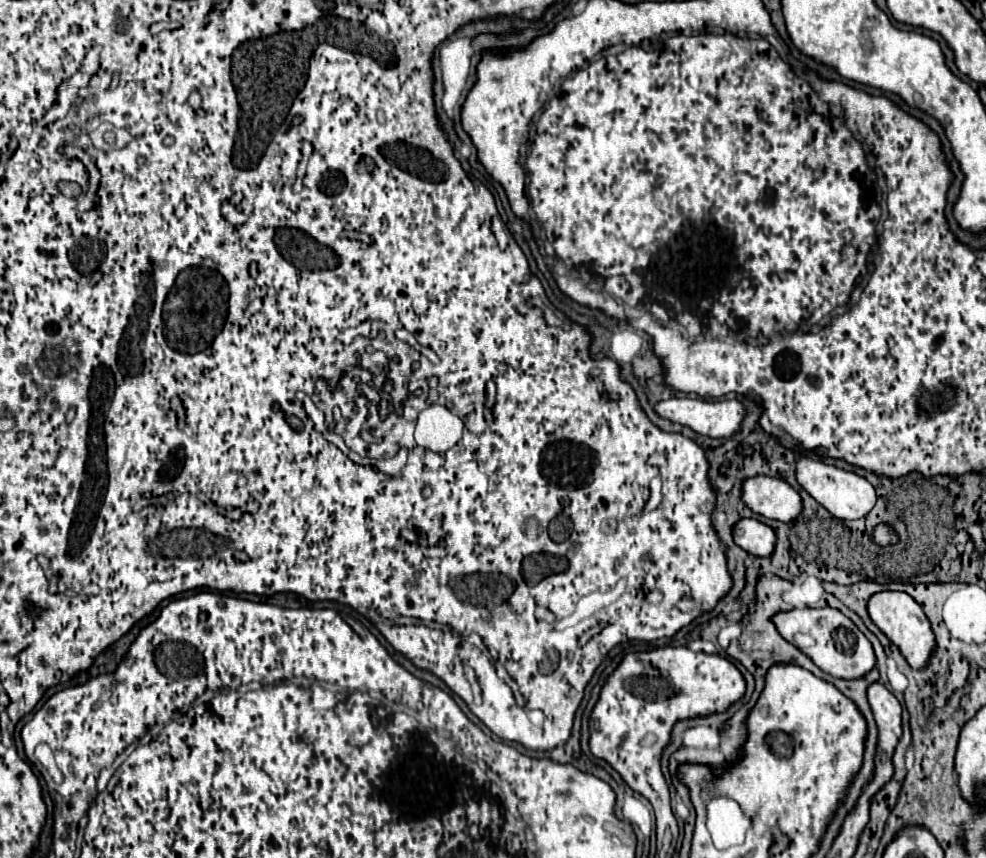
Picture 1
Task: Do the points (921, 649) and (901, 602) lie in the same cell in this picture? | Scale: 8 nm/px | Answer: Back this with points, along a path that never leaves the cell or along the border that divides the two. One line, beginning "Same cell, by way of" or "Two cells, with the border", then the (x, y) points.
Same cell, by way of (911, 626)

